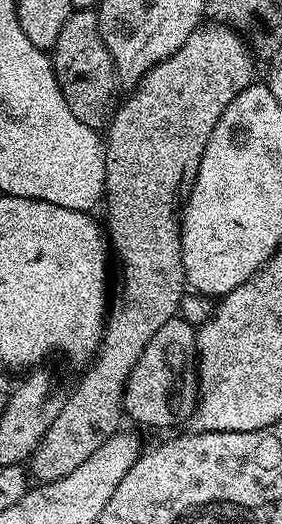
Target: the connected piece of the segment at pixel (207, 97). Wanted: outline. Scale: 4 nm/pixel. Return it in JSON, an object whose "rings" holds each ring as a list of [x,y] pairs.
{"rings":[[[202,23],[187,38],[187,42],[183,42],[183,46],[179,46],[179,50],[175,50],[175,54],[171,54],[166,60],[156,64],[143,77],[141,83],[130,91],[133,93],[122,104],[120,101],[119,107],[114,111],[107,125],[107,135],[103,140],[105,145],[105,194],[103,197],[103,209],[105,208],[106,220],[104,220],[104,223],[106,225],[108,225],[107,223],[110,224],[110,228],[107,228],[107,240],[111,245],[112,255],[115,257],[116,263],[117,260],[121,263],[121,285],[118,288],[116,285],[115,295],[112,297],[105,317],[105,332],[101,335],[100,345],[92,357],[91,363],[88,365],[90,368],[86,370],[81,378],[81,385],[75,390],[73,388],[68,393],[68,400],[63,406],[59,418],[55,418],[55,422],[51,422],[47,434],[43,434],[43,438],[39,442],[37,449],[33,451],[32,456],[27,461],[28,471],[31,473],[34,481],[52,482],[63,478],[67,474],[71,474],[71,470],[75,470],[75,466],[81,465],[82,462],[87,462],[87,458],[91,458],[91,454],[95,454],[95,450],[99,450],[99,446],[103,446],[103,442],[107,438],[111,438],[119,431],[122,427],[121,420],[123,421],[125,380],[129,377],[129,371],[133,369],[135,362],[143,354],[147,342],[151,342],[155,330],[159,330],[159,326],[163,326],[163,322],[174,319],[181,311],[181,300],[187,294],[185,271],[183,270],[183,254],[181,253],[181,213],[185,210],[185,200],[189,196],[189,191],[193,188],[195,178],[199,174],[199,162],[203,158],[203,150],[207,150],[207,142],[211,138],[211,134],[215,130],[215,126],[219,122],[223,110],[227,110],[229,103],[241,91],[254,83],[255,80],[255,76],[253,76],[254,53],[251,51],[250,45],[246,41],[244,44],[240,39],[244,40],[227,24]]]}

